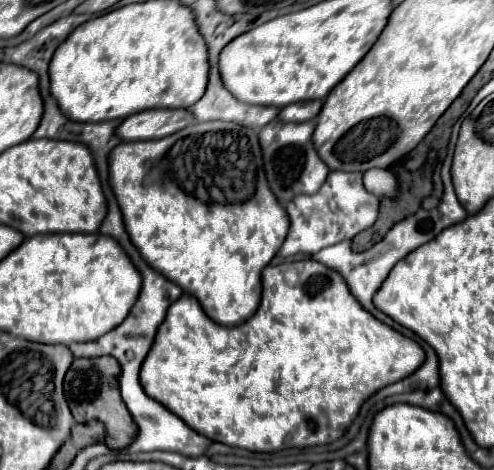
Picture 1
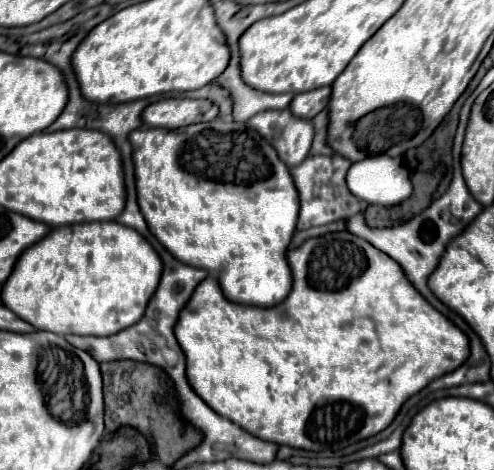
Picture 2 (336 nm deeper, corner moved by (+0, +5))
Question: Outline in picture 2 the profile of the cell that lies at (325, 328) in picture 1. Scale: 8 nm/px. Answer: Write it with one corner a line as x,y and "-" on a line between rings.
332,232
318,238
310,238
300,248
294,248
288,252
288,264
292,270
292,290
284,302
270,308
232,304
222,296
216,278
208,276
196,286
186,306
180,310
180,318
174,326
174,336
186,356
186,378
192,390
216,414
232,420
234,424
240,424
252,436
274,442
274,444
286,444
292,448
302,448
302,450
312,450
312,452
338,450
338,448
350,446
358,440
364,440
368,436
382,432
394,420
400,406
412,394
422,390
428,382
432,382
432,378
438,378
440,374
456,370
468,358
468,338
462,334
462,330
458,330
450,320
446,320
438,310
434,310
412,288
412,284
404,280
400,266
396,266
392,258
388,258
386,254
380,254
380,250
376,250
362,238
356,238
350,232

